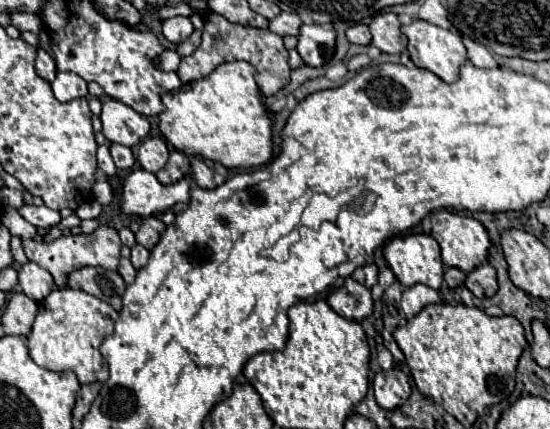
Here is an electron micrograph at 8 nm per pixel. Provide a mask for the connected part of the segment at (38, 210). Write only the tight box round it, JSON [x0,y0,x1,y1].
[18,204,60,228]

